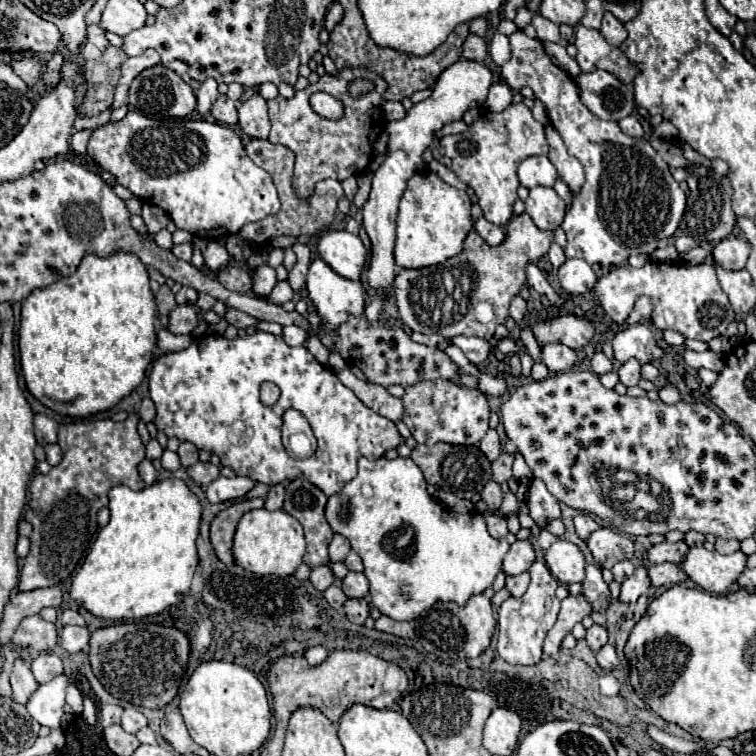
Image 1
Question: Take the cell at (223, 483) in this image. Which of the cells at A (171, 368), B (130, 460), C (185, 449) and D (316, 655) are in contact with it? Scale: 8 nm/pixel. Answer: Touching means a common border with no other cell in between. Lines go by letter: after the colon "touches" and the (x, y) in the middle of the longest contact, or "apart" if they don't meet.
A: touches (247, 477)
B: apart
C: apart
D: apart

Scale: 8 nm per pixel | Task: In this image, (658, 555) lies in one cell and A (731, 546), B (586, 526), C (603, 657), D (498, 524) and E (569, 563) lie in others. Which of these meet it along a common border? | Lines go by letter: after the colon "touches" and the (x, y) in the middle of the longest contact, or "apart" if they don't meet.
A: apart
B: apart
C: apart
D: apart
E: apart

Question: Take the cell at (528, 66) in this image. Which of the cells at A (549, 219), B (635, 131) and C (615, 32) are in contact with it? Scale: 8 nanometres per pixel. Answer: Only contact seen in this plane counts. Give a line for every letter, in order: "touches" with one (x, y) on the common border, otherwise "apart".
A: touches (564, 215)
B: touches (628, 135)
C: apart

